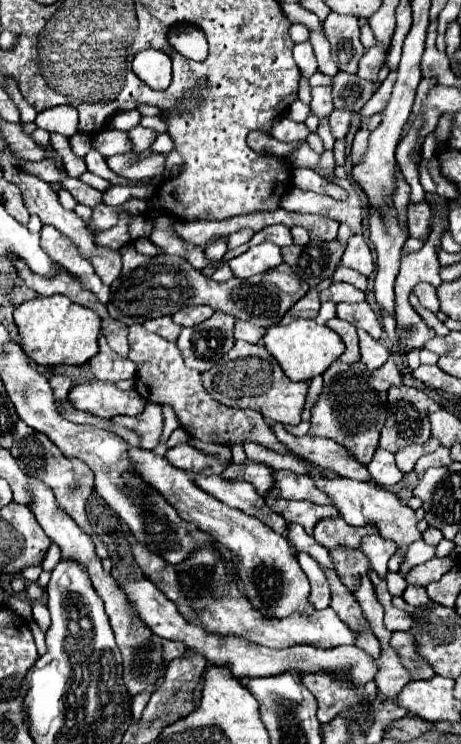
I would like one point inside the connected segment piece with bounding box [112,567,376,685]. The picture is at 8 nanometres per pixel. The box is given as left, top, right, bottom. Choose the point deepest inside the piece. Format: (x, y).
(247, 659)

